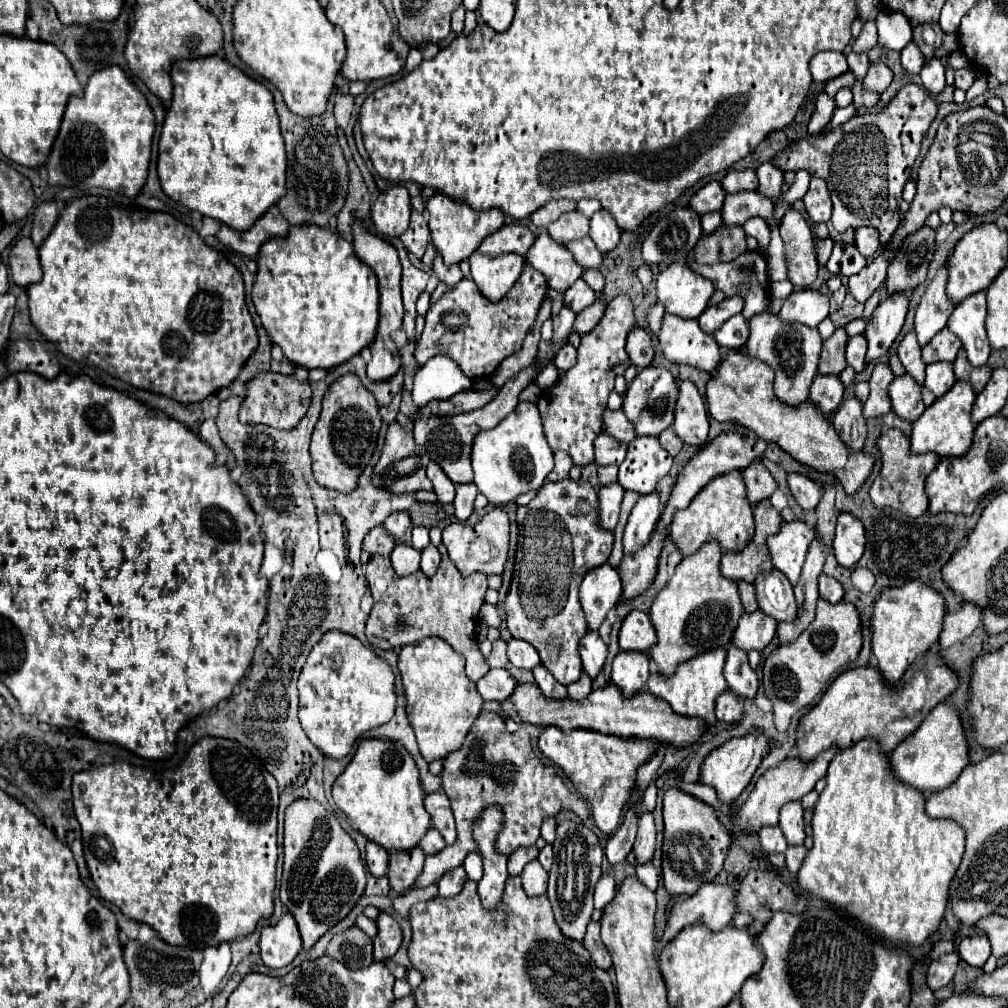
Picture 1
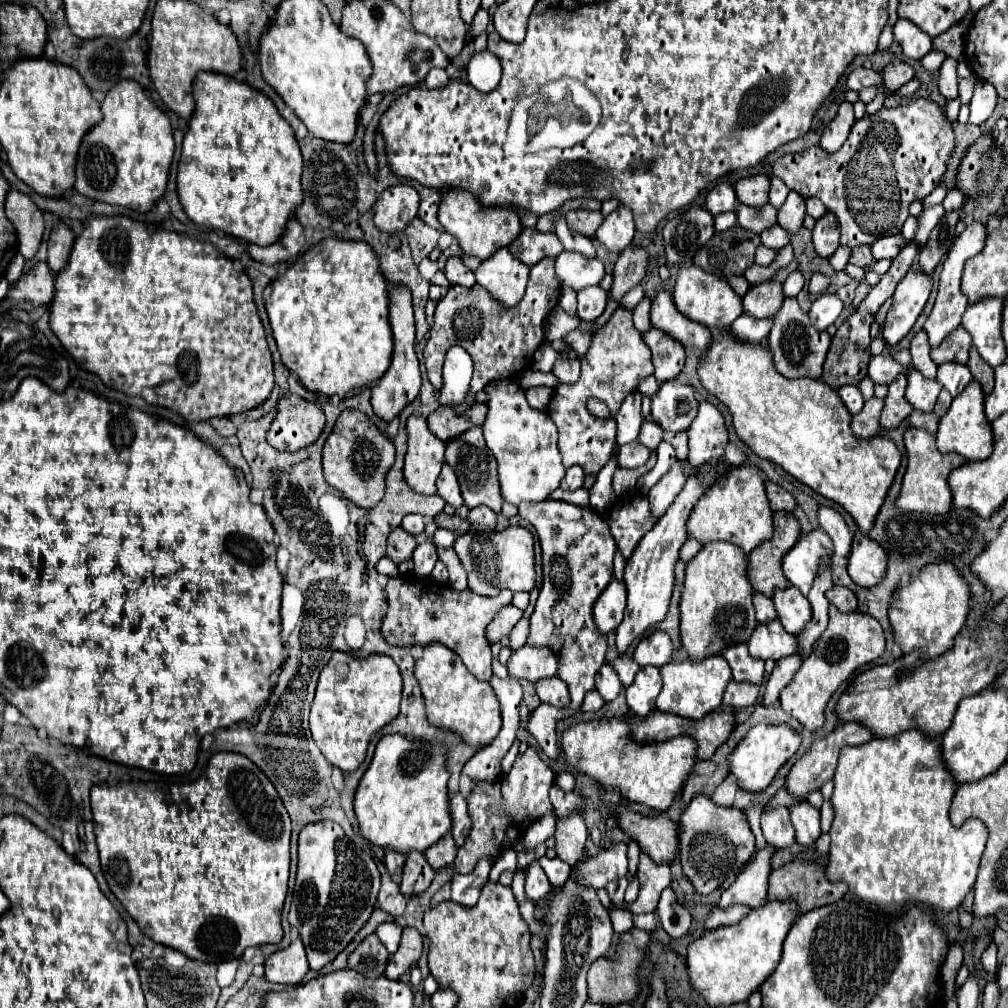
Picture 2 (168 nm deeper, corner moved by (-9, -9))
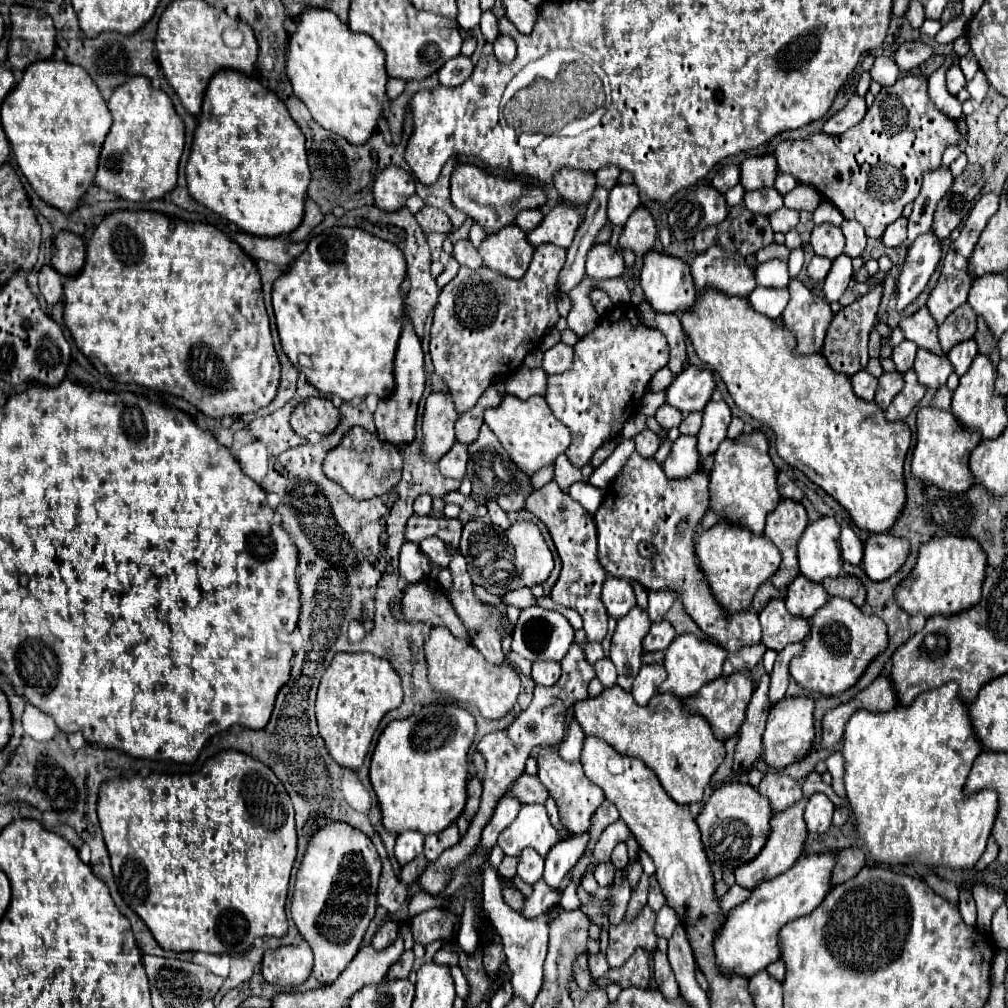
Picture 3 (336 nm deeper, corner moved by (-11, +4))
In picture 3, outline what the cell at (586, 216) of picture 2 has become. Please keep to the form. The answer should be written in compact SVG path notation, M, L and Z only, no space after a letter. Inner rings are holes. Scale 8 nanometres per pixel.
M563 168L561 172L557 172L555 190L561 194L563 202L567 202L571 206L589 204L595 188L597 186L595 186L593 174L585 174L581 170L573 170L573 168Z

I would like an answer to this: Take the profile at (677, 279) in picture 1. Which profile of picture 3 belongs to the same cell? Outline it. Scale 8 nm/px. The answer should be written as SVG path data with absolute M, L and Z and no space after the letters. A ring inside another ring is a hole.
M717 246L697 254L689 268L697 294L703 290L719 290L727 296L745 298L757 286L753 270L745 264L745 260Z

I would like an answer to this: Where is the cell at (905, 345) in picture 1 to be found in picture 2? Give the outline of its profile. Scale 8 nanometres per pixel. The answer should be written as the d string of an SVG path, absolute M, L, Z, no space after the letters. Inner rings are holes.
M919 331L913 339L911 339L911 359L913 359L913 367L917 371L921 371L925 377L935 379L937 375L937 365L933 363L933 359L929 357L929 341L927 341L927 333Z

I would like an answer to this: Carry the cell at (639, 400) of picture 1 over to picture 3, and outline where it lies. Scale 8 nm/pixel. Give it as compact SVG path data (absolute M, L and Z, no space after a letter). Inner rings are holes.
M687 364L681 374L665 390L667 404L677 408L681 414L697 412L705 408L705 402L711 400L711 392L715 388L713 374L709 370L701 370L693 364Z

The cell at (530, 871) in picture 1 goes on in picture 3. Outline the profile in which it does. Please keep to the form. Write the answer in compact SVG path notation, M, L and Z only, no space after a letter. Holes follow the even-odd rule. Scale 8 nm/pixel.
M525 848L519 854L519 864L517 864L517 874L525 884L535 884L537 880L543 878L543 858L537 854L533 848Z

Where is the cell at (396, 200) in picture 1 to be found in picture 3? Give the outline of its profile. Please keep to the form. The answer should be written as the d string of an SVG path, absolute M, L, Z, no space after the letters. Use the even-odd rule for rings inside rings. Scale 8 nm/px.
M387 166L375 178L373 198L379 210L385 212L401 210L407 204L407 198L413 194L415 194L415 180L407 170L399 166Z

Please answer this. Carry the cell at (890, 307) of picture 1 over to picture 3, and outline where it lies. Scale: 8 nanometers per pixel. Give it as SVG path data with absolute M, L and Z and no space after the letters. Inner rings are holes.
M933 232L913 242L897 278L897 312L903 312L927 286L931 274L941 260L941 246Z

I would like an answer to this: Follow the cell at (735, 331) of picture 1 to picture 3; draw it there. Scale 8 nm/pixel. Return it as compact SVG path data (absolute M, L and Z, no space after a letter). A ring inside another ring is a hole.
M759 286L747 296L747 300L749 300L753 310L757 310L759 314L765 314L765 316L775 320L785 310L787 300L789 300L789 292L787 292L787 288L775 290L775 288L761 288Z

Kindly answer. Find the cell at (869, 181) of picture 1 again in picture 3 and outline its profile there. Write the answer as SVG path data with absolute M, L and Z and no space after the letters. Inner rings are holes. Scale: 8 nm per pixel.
M903 76L893 86L881 88L875 96L873 106L867 110L865 118L843 132L841 136L827 136L825 132L813 134L805 140L785 140L775 148L775 160L781 172L791 174L801 184L813 186L819 194L835 204L845 220L857 220L863 224L865 234L871 238L881 238L887 224L895 222L905 204L913 202L919 194L923 174L927 170L937 170L941 166L941 156L945 148L961 144L961 130L957 120L941 114L927 96L925 76Z

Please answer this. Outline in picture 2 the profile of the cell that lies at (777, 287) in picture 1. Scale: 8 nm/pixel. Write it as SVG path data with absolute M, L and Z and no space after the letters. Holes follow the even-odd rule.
M799 269L793 271L793 273L789 273L787 279L785 279L785 283L783 283L785 295L787 295L787 297L797 295L797 293L803 289L803 283L805 283L805 279L803 279L803 273L801 273Z

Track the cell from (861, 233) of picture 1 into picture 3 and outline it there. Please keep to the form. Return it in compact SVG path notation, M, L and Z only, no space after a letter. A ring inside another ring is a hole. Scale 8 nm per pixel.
M901 216L901 218L897 218L897 222L891 222L887 226L887 230L885 230L883 238L881 238L885 246L893 246L895 248L895 246L901 246L901 242L905 242L905 238L907 238L905 222L907 222L907 218Z

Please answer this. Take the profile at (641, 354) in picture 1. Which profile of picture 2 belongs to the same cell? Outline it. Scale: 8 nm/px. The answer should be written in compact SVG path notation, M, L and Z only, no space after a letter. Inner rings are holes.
M649 329L643 333L643 341L649 345L653 353L653 365L655 365L655 377L659 383L665 383L673 377L677 377L685 365L685 351L681 343L675 343L671 335L663 335L659 329Z

